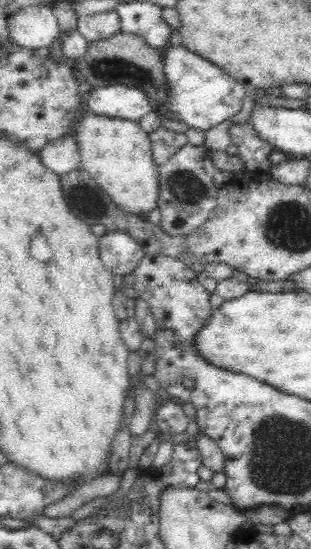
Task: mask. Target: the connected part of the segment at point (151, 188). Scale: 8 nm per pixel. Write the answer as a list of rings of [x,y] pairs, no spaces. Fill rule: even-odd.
[[[86,111],[74,122],[74,138],[81,156],[80,168],[84,170],[125,212],[145,217],[150,210],[158,208],[156,200],[160,196],[158,189],[158,167],[153,163],[151,142],[148,133],[140,127],[139,121],[102,115]]]

